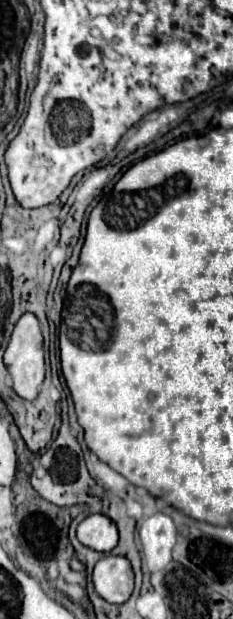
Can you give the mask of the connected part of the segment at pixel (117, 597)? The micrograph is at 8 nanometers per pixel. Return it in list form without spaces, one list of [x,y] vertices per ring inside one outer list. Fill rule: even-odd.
[[[106,555],[102,557],[92,573],[92,583],[96,593],[108,603],[126,603],[134,589],[132,565],[126,557]]]

